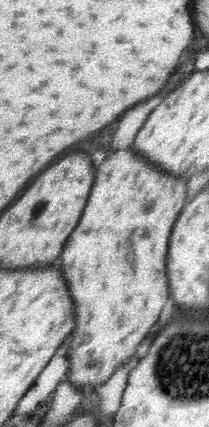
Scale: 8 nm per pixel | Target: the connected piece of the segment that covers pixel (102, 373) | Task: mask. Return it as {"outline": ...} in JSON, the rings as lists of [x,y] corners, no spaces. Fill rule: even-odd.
{"outline":[[[131,146],[116,150],[98,168],[88,202],[58,258],[75,306],[74,330],[65,345],[70,363],[64,378],[73,387],[91,390],[104,384],[138,350],[152,330],[152,324],[160,318],[166,296],[169,296],[165,260],[174,223],[186,206],[187,182],[188,178],[165,172],[147,162]]]}

